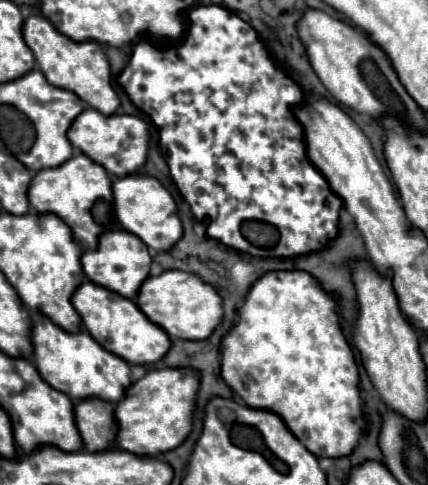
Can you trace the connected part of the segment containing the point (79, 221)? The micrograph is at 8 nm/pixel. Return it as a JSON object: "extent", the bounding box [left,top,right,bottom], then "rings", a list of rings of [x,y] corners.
{"extent":[29,153,115,251],"rings":[[[83,153],[73,155],[59,167],[41,169],[31,181],[29,203],[37,213],[55,213],[57,217],[61,217],[73,229],[75,241],[81,243],[85,251],[97,249],[99,235],[109,231],[115,221],[109,211],[113,203],[111,177],[101,165],[93,163]]]}

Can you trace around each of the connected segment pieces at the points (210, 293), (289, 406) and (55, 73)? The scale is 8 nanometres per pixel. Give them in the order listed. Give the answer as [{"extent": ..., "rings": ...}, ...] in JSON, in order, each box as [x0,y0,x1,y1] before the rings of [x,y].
[{"extent":[137,269,223,339],"rings":[[[177,269],[149,277],[139,289],[137,305],[149,317],[149,321],[163,327],[171,339],[207,339],[223,321],[223,301],[219,293],[195,273]]]},{"extent":[221,271,367,457],"rings":[[[271,271],[253,283],[239,311],[239,323],[223,341],[221,377],[249,407],[277,413],[289,431],[317,457],[349,455],[367,431],[359,393],[359,371],[341,331],[337,299],[307,271]]]},{"extent":[23,15,121,115],"rings":[[[31,15],[25,21],[23,37],[25,37],[25,43],[29,45],[29,49],[33,51],[39,69],[43,71],[43,75],[47,77],[47,81],[51,85],[73,91],[83,103],[91,105],[93,109],[101,111],[103,115],[113,115],[119,109],[121,101],[111,85],[111,67],[109,67],[107,55],[103,53],[99,43],[71,41],[69,37],[59,33],[53,27],[53,23],[49,23],[49,19],[45,19],[43,15]]]}]

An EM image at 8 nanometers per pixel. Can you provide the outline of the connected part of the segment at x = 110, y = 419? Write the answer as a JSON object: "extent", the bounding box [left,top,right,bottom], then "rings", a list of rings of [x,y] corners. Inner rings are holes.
{"extent":[75,399,117,453],"rings":[[[85,399],[75,405],[75,421],[89,453],[105,451],[115,445],[117,423],[113,403],[103,399]]]}

